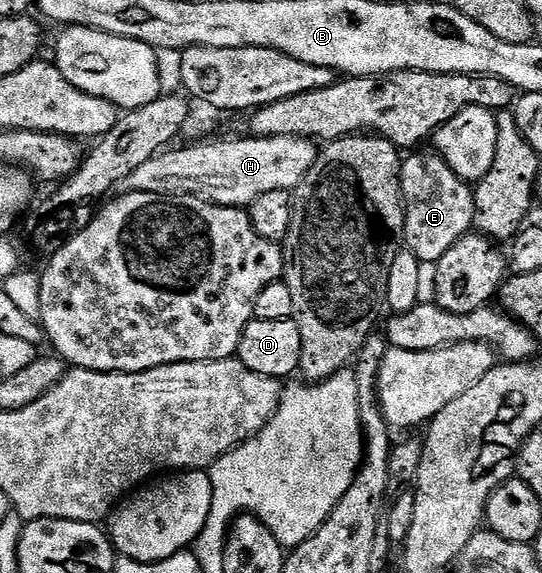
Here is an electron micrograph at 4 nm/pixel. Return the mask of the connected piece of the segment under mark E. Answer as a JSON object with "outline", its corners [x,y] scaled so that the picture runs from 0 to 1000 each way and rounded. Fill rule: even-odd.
{"outline":[[[804,267],[769,269],[742,281],[740,353],[745,356],[745,431],[775,457],[804,459],[858,408],[875,384],[871,326],[849,312]]]}

